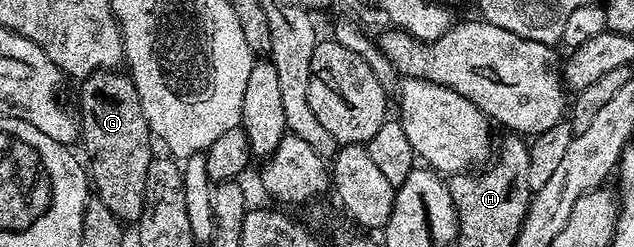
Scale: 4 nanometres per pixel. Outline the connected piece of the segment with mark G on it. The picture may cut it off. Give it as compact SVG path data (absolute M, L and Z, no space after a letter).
M111 69L92 73L80 85L79 137L82 142L85 140L85 149L89 152L95 196L122 223L136 223L141 219L145 202L147 167L151 167L155 156L155 141L139 103L139 91L135 91L132 77Z

